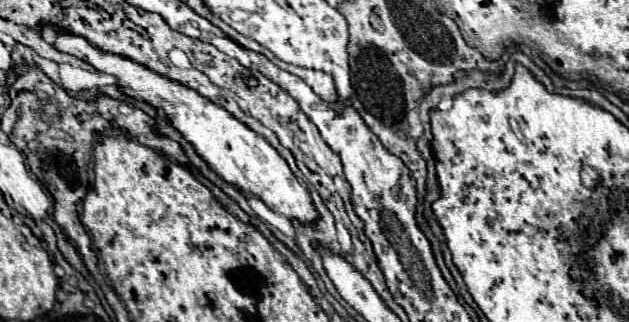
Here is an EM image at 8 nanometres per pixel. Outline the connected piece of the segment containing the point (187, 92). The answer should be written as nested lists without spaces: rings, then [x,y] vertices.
[[[53,26],[55,32],[55,48],[67,54],[73,54],[89,64],[93,64],[97,70],[111,74],[119,78],[121,90],[137,100],[149,102],[155,108],[163,108],[171,124],[181,132],[181,136],[193,144],[195,152],[209,164],[209,168],[223,178],[227,184],[235,186],[237,190],[251,194],[259,200],[263,200],[273,212],[283,214],[289,220],[299,222],[301,226],[311,226],[319,220],[319,212],[313,206],[309,190],[293,176],[287,162],[279,156],[279,152],[257,132],[247,128],[243,122],[233,118],[225,108],[217,106],[215,102],[203,98],[195,90],[181,86],[179,82],[173,82],[165,76],[159,76],[151,72],[149,68],[117,56],[117,54],[105,54],[99,48],[91,46],[85,38],[73,36],[65,30],[59,30]]]

